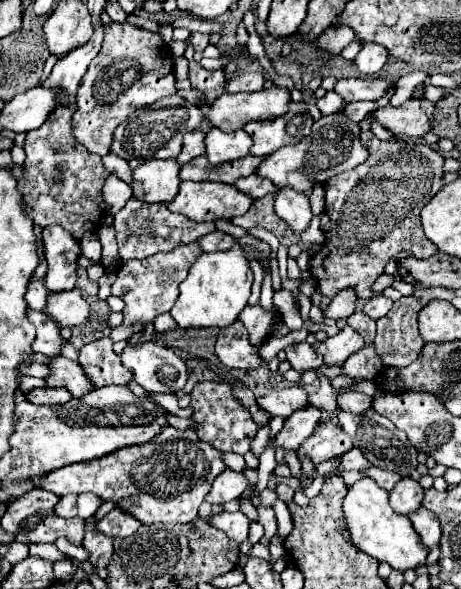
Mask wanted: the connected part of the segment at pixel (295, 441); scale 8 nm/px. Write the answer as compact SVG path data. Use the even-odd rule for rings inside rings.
M310 406L308 410L296 410L296 414L292 414L282 430L270 440L270 444L274 448L284 448L286 452L290 450L298 450L298 446L304 442L304 438L308 438L314 430L314 426L320 420L320 410Z

